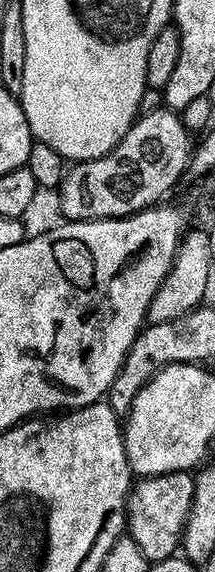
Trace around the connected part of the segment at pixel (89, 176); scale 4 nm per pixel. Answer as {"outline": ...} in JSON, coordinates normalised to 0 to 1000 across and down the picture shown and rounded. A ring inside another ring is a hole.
{"outline":[[[740,189],[637,205],[605,229],[493,271],[349,283],[302,301],[270,336],[284,369],[316,386],[600,379],[758,353],[777,346],[763,343],[819,322],[842,322],[874,297],[874,281],[893,276],[902,240],[856,220],[856,206],[823,192]]]}

